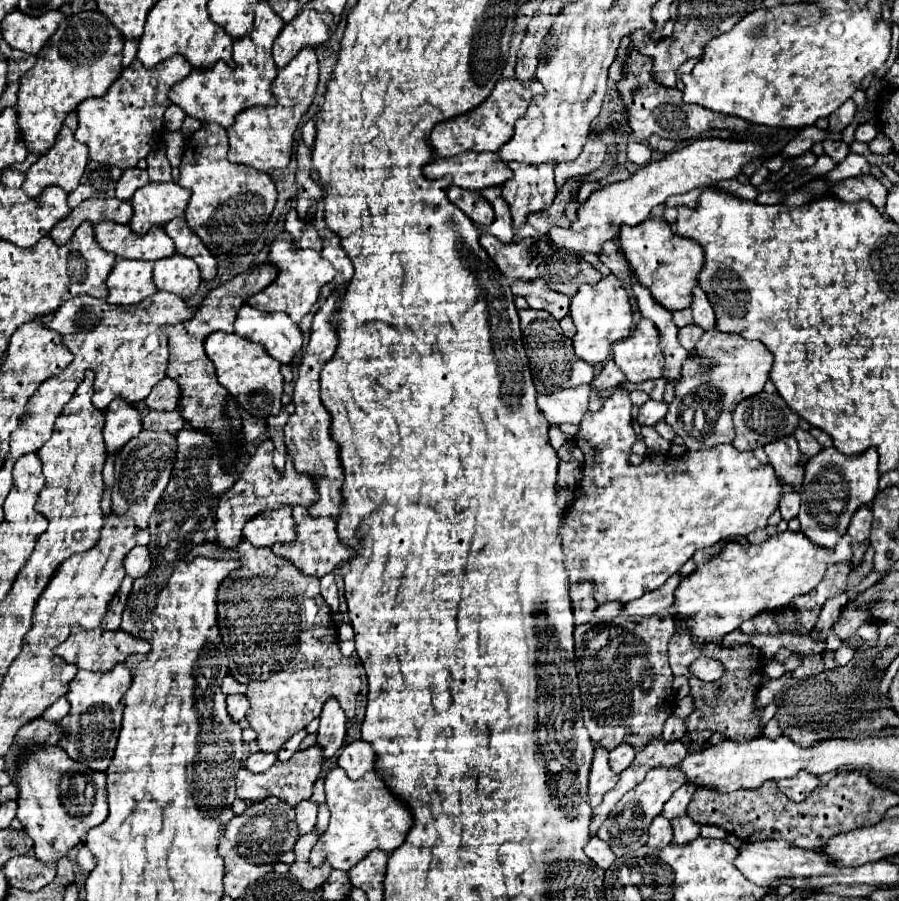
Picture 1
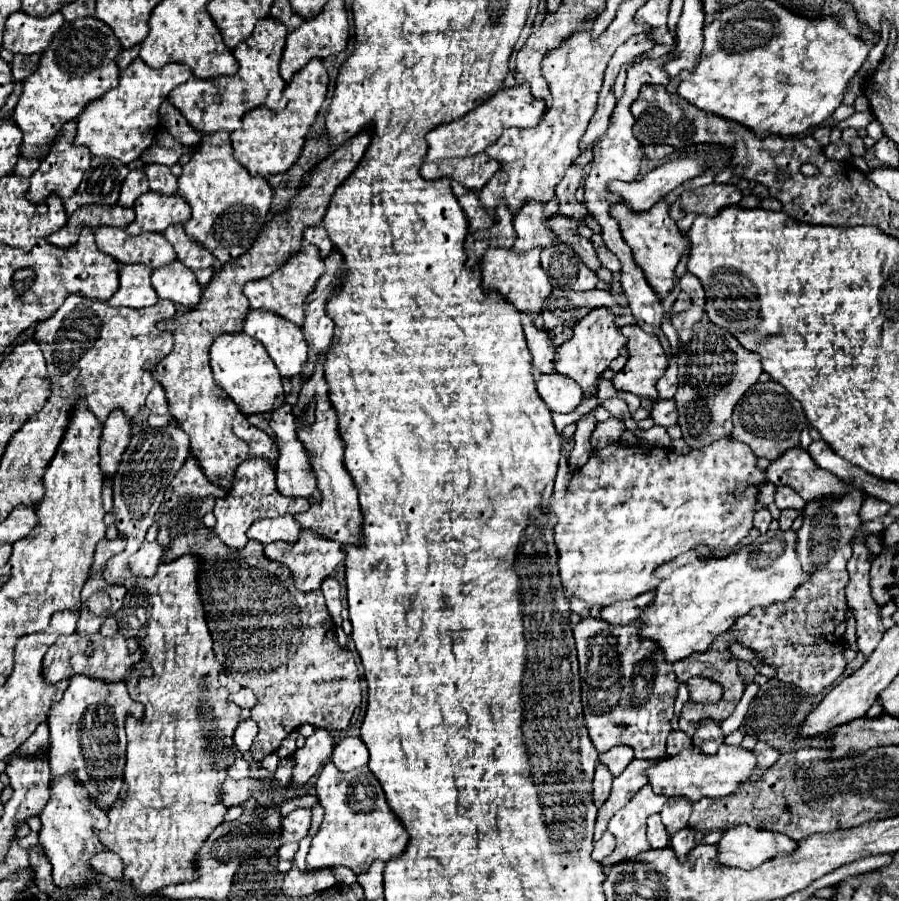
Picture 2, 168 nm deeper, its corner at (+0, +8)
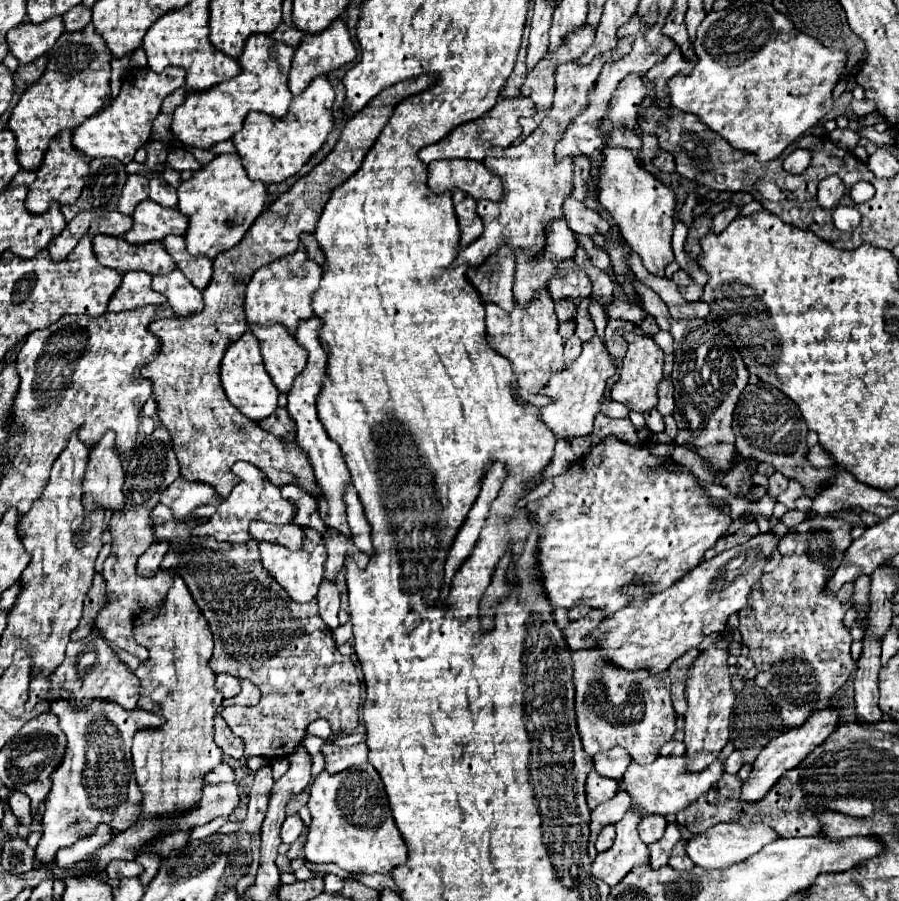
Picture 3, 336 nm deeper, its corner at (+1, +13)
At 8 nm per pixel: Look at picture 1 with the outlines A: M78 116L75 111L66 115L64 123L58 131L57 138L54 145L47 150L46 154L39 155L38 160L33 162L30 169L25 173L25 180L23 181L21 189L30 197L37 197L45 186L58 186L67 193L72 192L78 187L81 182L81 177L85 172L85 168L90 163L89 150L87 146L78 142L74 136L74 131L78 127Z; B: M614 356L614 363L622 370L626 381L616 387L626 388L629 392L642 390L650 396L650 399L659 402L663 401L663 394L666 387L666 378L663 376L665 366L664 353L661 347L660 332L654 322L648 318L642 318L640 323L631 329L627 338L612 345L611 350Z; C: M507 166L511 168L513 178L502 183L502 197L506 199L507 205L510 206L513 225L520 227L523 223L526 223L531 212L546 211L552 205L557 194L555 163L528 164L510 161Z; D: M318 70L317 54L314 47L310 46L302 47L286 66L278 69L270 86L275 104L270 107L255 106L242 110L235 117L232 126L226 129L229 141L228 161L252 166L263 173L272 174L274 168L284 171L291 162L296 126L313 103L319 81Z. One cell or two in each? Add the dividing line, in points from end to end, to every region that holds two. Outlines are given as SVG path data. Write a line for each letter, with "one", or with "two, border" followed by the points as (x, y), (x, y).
A: one
B: two, border (662, 377), (635, 383), (626, 381)
C: one
D: one

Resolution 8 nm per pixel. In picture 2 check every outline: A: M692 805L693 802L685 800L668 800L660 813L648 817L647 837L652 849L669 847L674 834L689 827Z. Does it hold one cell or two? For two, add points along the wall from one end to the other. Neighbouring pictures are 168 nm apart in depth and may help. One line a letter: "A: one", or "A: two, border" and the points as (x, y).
A: two, border (660, 813), (661, 823), (669, 839)

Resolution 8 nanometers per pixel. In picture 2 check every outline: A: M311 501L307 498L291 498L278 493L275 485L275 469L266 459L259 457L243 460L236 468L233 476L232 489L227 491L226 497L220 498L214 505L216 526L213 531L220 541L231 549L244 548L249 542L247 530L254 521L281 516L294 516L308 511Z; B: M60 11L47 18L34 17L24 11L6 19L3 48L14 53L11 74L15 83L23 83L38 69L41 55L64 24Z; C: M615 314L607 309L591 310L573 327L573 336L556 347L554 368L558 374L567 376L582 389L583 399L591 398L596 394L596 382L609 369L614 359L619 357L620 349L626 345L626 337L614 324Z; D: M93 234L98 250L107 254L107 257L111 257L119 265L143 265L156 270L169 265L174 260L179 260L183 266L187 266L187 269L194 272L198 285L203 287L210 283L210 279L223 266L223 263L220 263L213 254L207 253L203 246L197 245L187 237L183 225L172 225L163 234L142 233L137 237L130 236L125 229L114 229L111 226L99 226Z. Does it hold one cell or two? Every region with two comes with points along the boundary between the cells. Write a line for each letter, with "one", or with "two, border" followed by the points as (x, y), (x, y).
A: one
B: two, border (14, 55), (16, 53), (21, 53), (24, 56), (40, 55)
C: one
D: two, border (163, 234), (162, 236), (173, 248), (177, 259)

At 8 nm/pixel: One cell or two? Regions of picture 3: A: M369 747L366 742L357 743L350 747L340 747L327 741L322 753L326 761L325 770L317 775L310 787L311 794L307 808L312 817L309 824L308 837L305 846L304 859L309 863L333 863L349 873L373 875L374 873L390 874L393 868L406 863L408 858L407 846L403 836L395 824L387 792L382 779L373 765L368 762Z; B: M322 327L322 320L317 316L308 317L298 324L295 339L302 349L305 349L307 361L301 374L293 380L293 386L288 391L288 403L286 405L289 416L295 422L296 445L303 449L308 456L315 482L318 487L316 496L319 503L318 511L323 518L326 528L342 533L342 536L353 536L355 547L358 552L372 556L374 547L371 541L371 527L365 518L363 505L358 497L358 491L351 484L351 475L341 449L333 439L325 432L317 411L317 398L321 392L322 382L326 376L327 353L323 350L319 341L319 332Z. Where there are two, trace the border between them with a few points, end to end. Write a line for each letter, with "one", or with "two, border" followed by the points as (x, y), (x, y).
A: two, border (368, 762), (334, 773), (325, 770)
B: two, border (350, 483), (344, 490), (343, 500), (345, 503), (346, 520), (352, 535)

